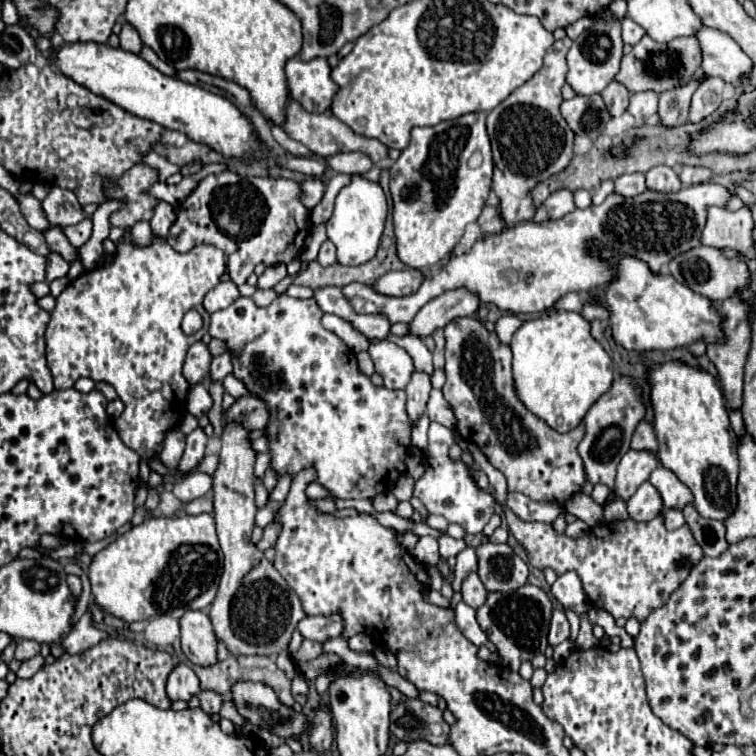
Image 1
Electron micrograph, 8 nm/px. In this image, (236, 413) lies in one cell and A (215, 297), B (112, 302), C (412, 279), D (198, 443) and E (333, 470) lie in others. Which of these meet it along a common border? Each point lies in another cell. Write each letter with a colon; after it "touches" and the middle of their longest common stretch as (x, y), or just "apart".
A: apart
B: apart
C: apart
D: apart
E: touches (265, 405)

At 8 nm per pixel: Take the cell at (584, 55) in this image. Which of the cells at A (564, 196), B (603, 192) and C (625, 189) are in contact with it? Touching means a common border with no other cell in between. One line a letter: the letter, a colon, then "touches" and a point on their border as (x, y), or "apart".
A: apart
B: apart
C: apart

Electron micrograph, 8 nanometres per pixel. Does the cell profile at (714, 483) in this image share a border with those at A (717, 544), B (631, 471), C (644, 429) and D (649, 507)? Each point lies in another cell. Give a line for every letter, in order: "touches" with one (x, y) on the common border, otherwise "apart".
A: touches (705, 517)
B: touches (659, 458)
C: touches (656, 436)
D: apart

